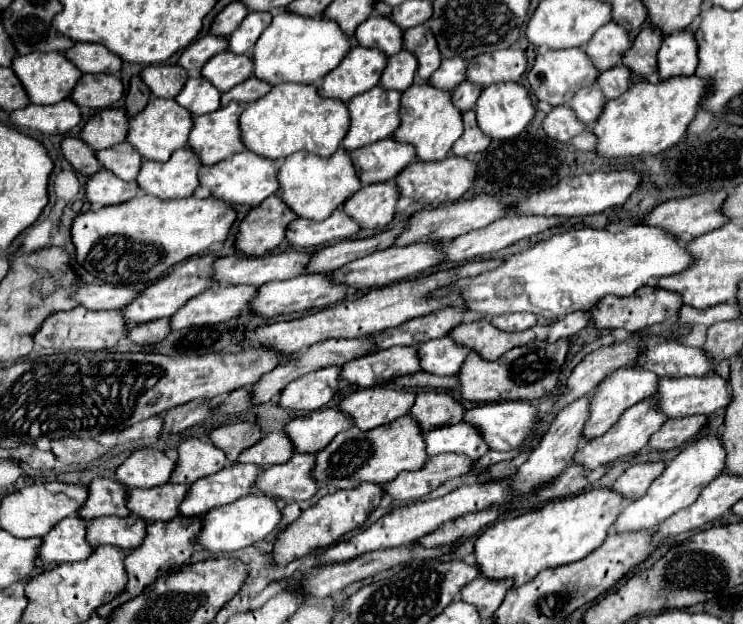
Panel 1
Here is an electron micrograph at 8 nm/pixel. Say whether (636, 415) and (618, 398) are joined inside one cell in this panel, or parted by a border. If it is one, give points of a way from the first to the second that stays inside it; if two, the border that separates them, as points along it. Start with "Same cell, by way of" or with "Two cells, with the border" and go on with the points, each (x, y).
Two cells, with the border (611, 429), (620, 420), (622, 413), (626, 412), (626, 409), (638, 404), (645, 398), (649, 398), (649, 396), (656, 396)

